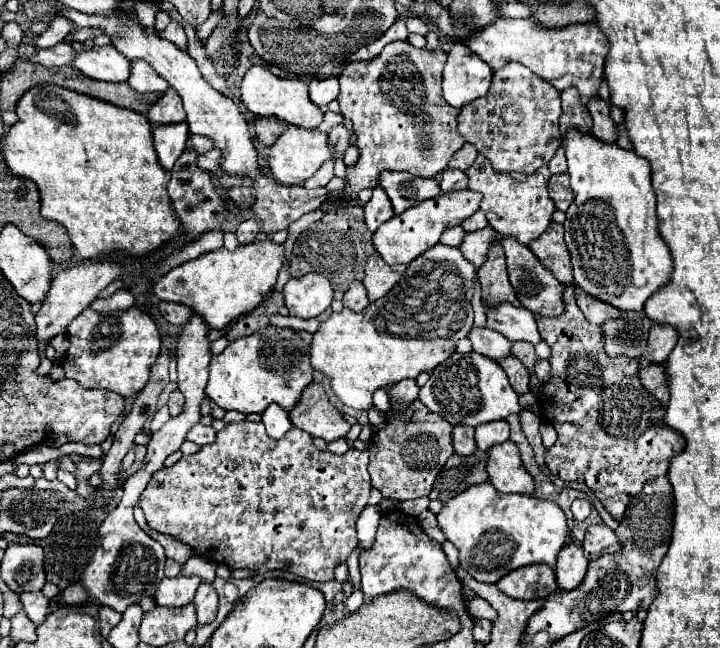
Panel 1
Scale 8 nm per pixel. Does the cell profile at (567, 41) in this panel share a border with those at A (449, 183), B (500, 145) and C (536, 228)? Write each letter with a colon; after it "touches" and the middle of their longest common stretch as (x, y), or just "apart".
A: apart
B: touches (531, 71)
C: apart

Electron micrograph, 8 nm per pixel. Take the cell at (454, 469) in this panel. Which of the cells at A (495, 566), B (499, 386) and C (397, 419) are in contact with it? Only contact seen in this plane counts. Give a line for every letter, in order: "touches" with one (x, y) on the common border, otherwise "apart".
A: touches (465, 489)
B: apart
C: touches (439, 472)

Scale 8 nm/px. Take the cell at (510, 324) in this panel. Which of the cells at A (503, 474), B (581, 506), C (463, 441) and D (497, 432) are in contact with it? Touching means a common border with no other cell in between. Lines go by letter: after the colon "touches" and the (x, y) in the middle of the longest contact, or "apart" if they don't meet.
A: apart
B: apart
C: apart
D: apart

